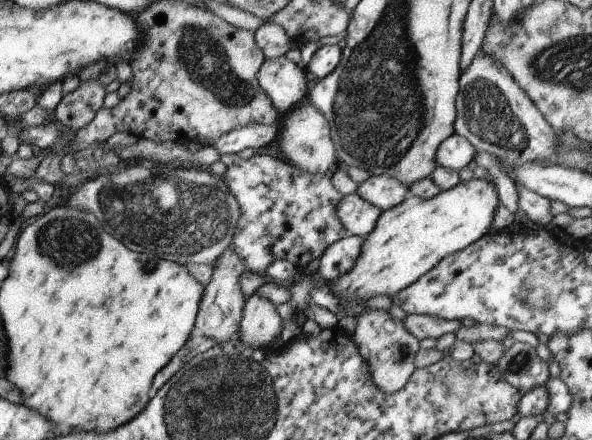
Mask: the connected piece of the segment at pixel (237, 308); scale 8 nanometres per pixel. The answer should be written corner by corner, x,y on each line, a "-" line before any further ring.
228,249
218,256
218,261
211,268
212,276
208,285
203,287
203,294
198,303
193,331
214,339
217,344
226,343
226,341
235,338
239,331
245,299
242,296
242,291
240,291
238,279
240,279
240,275
246,269
242,260
238,259
238,255

